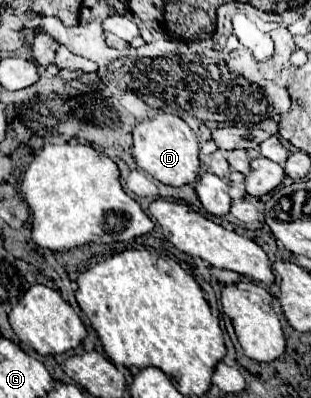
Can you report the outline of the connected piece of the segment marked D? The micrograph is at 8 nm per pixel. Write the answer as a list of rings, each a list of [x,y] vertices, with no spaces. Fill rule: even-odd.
[[[159,113],[133,129],[133,155],[137,167],[165,185],[181,187],[193,183],[199,173],[199,143],[189,125],[171,113]]]

